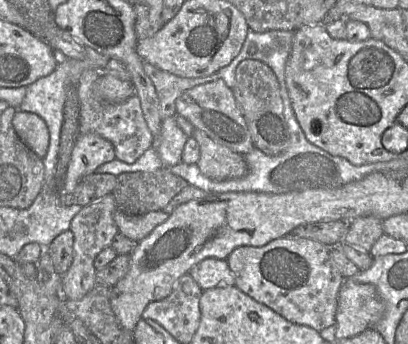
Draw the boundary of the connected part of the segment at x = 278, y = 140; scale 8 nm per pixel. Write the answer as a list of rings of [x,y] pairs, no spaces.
[[[242,60],[236,68],[235,79],[232,91],[247,123],[254,147],[269,156],[282,154],[289,145],[290,137],[279,82],[273,70],[259,60]]]

